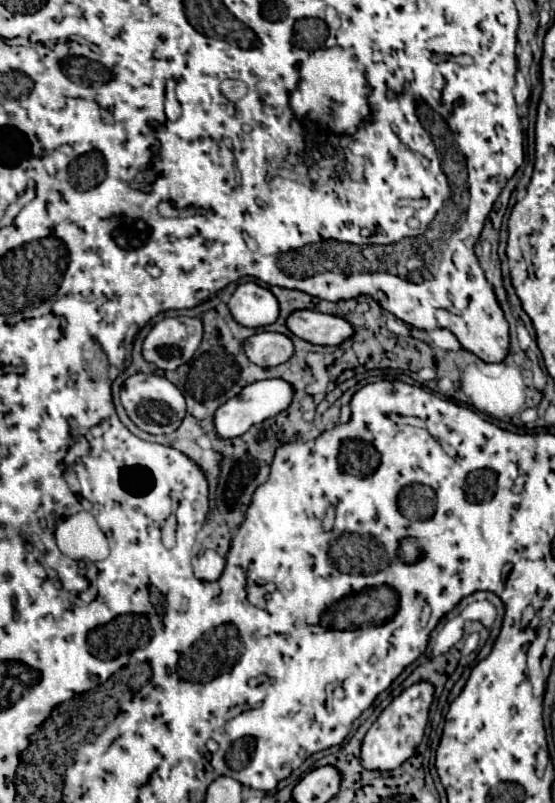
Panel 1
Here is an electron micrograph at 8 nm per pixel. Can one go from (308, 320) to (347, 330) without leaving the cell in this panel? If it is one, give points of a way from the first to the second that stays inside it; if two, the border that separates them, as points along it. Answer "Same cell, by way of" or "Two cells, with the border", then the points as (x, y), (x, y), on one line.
Same cell, by way of (328, 322)

